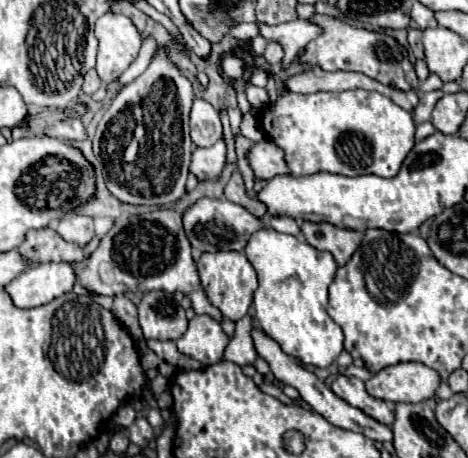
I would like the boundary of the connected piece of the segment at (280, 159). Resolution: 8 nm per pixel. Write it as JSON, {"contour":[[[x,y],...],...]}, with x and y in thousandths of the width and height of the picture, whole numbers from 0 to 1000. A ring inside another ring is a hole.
{"contour":[[[551,310],[547,319],[534,323],[530,354],[551,389],[581,393],[585,384],[607,384],[624,380],[611,349],[607,349],[607,328],[594,323],[585,310]]]}

